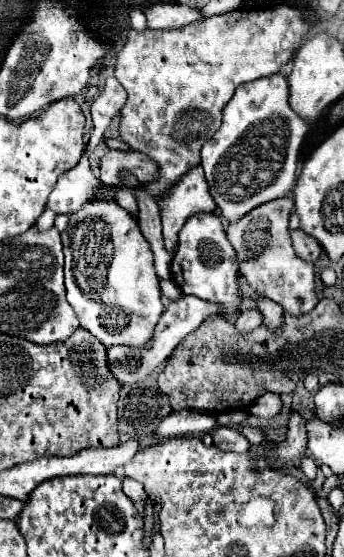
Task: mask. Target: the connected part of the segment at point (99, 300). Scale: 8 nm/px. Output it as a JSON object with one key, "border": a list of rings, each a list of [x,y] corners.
{"border":[[[88,201],[70,215],[68,227],[62,231],[64,247],[64,275],[66,275],[66,293],[68,303],[74,307],[80,327],[90,331],[106,347],[112,345],[146,345],[154,333],[154,327],[164,311],[160,301],[158,275],[154,273],[154,255],[150,253],[150,243],[142,237],[136,217],[130,217],[130,211],[122,209],[112,201]]]}

